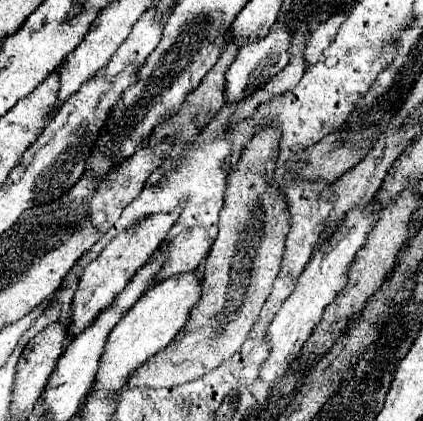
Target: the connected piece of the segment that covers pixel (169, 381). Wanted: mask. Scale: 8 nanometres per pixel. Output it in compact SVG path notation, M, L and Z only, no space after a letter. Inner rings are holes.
M264 127L262 133L246 145L236 169L228 177L224 209L220 213L220 233L208 253L202 297L192 309L190 321L158 357L150 357L150 361L130 377L130 387L146 385L158 389L182 385L230 359L246 341L252 323L272 293L290 227L288 203L278 187L274 187L272 179L276 157L278 131Z

